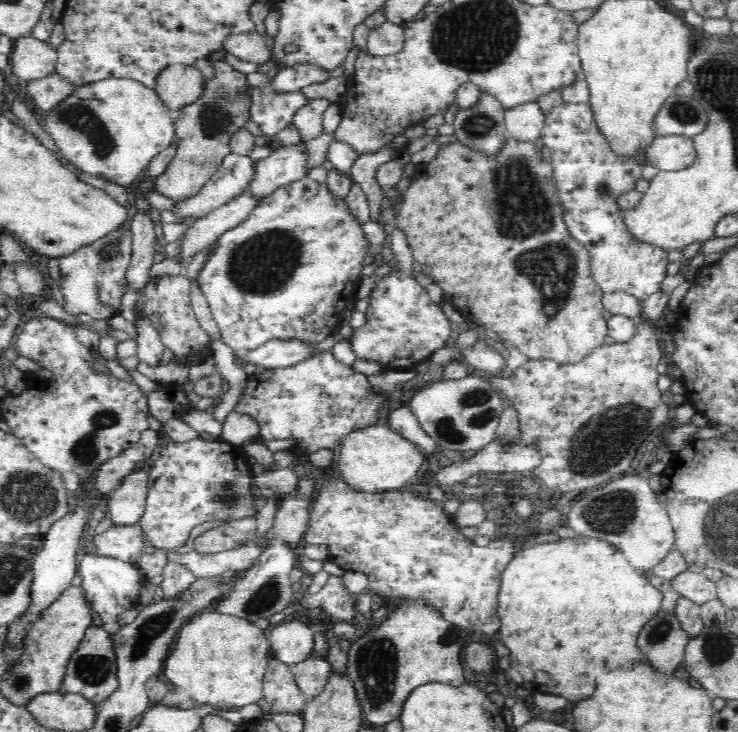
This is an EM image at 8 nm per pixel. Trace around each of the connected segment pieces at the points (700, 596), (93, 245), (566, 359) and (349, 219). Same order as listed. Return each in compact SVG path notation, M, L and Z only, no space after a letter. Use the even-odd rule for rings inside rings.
M683 570L670 579L670 584L681 595L698 604L702 604L710 598L716 598L717 588L714 588L714 582L706 580L698 572Z
M120 223L92 242L77 248L70 254L58 257L62 280L56 284L64 297L68 314L87 314L93 319L108 319L119 312L120 298L128 289L122 282L123 270L128 262L130 250L130 229L127 223Z
M507 136L506 140L492 153L469 147L460 141L440 145L438 153L430 162L419 163L415 166L411 184L403 190L396 225L400 226L407 236L413 260L424 265L429 277L438 283L444 295L448 296L450 302L460 309L466 320L490 328L531 360L549 359L558 364L564 364L578 362L584 356L591 354L592 350L598 346L604 345L607 336L604 319L606 309L602 303L604 293L592 279L589 252L578 239L572 236L564 222L563 208L560 205L552 176L553 172L548 167L548 161L542 158L540 149L534 145L533 141L520 141Z
M306 176L302 180L289 182L269 192L261 199L260 204L255 206L246 218L234 223L231 227L223 230L204 250L203 259L199 262L199 267L195 270L196 274L189 278L191 287L196 287L201 298L208 307L209 314L220 327L222 339L226 346L234 352L256 349L267 344L269 341L279 341L280 343L296 342L304 349L315 348L319 343L330 337L335 329L340 325L342 302L345 297L350 297L353 293L354 286L362 277L362 267L369 259L370 249L373 247L371 242L366 238L363 222L348 208L347 202L342 196L334 194L329 190L326 183L317 182Z

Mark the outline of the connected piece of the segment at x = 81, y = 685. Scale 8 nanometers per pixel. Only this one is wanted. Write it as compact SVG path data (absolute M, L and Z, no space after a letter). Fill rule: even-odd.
M92 623L66 661L55 692L62 695L77 694L97 711L102 702L116 690L118 683L116 649L112 635L104 630L102 625L97 626Z

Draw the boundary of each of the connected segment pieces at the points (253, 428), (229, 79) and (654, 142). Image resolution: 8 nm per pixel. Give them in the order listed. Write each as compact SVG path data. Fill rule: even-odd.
M234 408L234 410L224 414L219 436L225 441L232 443L232 445L240 446L248 439L260 437L260 428L261 426L254 416Z
M225 59L210 61L208 68L212 70L212 76L203 78L201 89L195 98L174 113L173 155L164 172L156 178L156 190L177 201L192 198L202 190L206 181L220 168L223 158L231 153L229 144L232 136L244 129L251 120L252 97L247 75L235 70Z
M680 135L654 136L644 151L647 162L661 171L686 168L694 158L691 139Z

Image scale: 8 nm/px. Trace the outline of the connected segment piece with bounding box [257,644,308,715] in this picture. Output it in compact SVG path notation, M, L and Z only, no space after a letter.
M269 646L264 651L263 697L257 704L265 714L297 713L303 710L308 698L299 690L291 673L291 665L276 657L276 652Z

